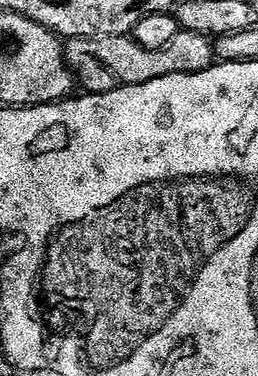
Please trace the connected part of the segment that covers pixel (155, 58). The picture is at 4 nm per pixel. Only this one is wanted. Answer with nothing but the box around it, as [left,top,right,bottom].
[66,30,214,87]

